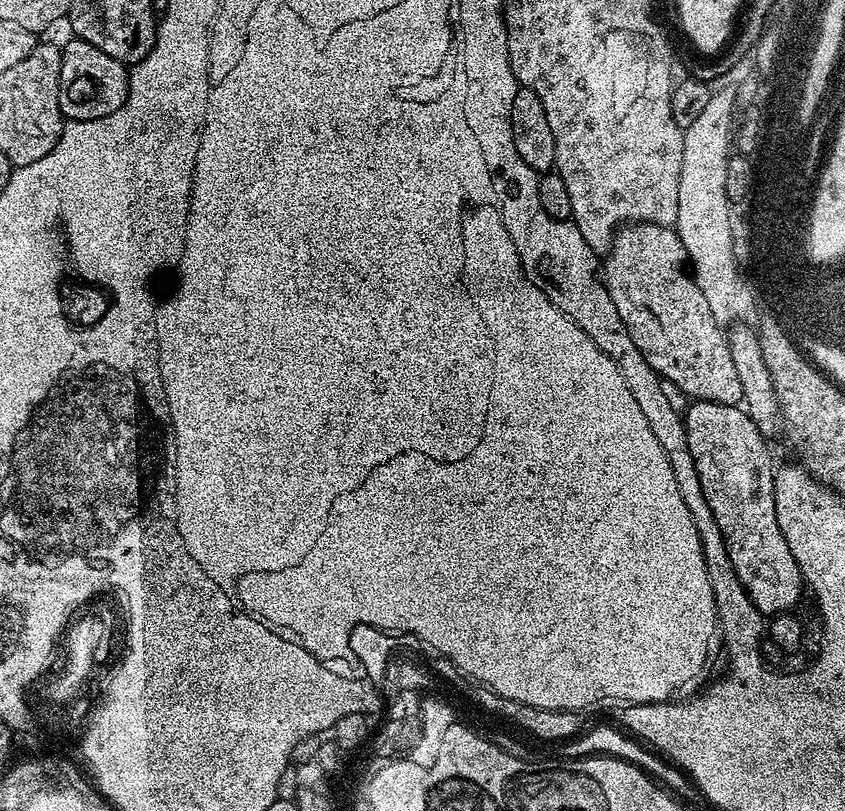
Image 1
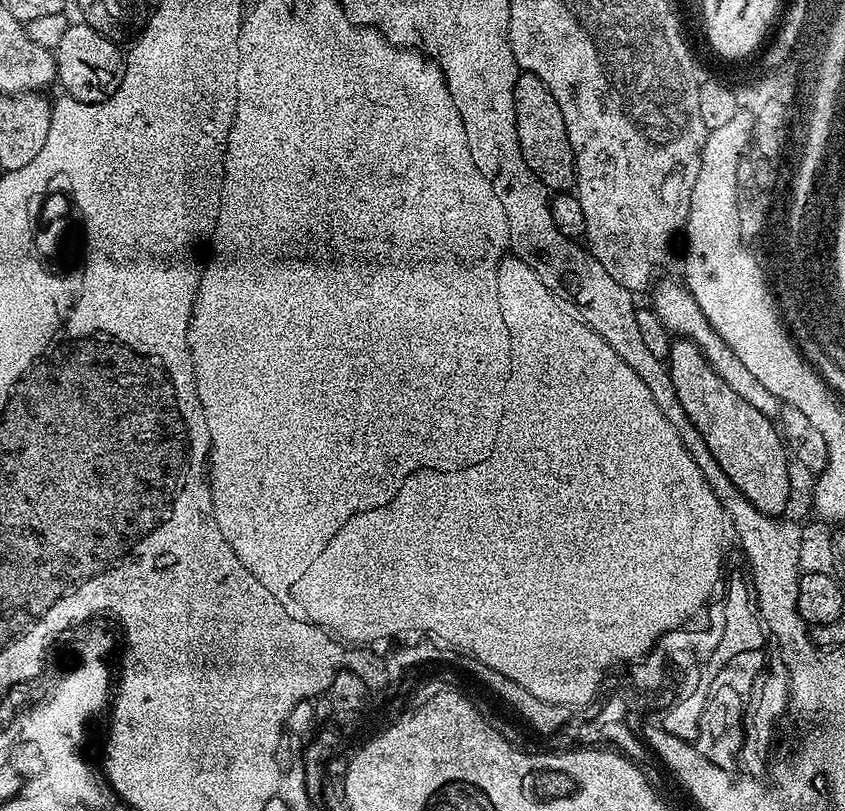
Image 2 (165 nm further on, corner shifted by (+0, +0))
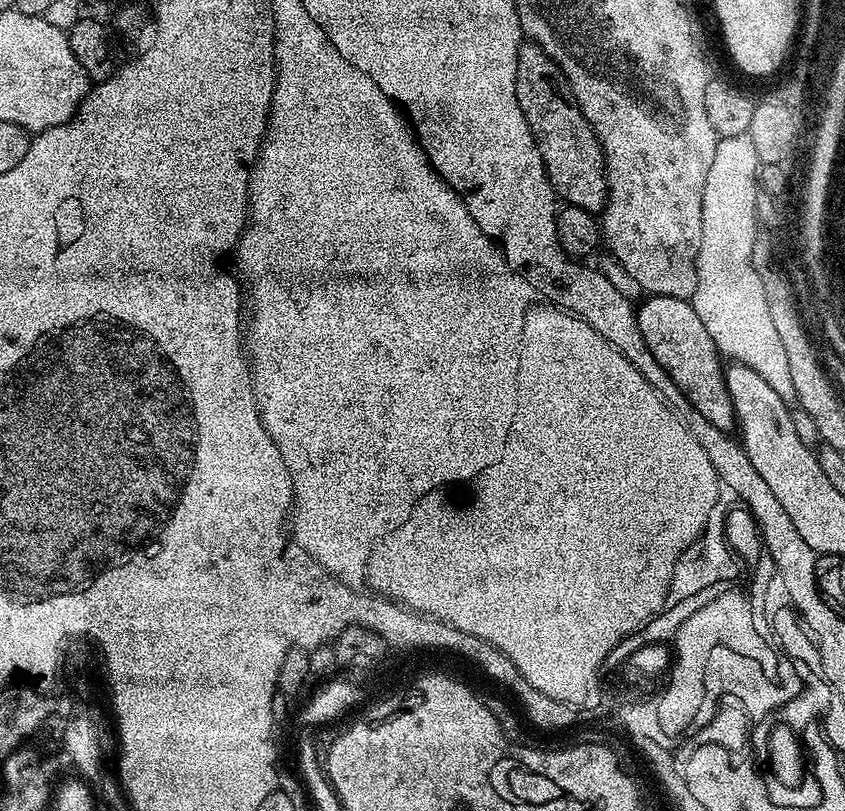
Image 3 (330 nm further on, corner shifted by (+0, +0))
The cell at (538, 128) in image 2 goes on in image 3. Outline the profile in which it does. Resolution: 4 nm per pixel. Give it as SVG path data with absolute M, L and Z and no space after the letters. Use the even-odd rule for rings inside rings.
M531 42L521 43L516 75L518 106L522 106L526 114L526 122L534 134L538 154L542 154L550 186L564 204L573 204L587 212L600 214L608 203L608 171L604 168L604 151L582 110L561 87L563 84L562 70L552 61L550 54L542 50L542 46Z

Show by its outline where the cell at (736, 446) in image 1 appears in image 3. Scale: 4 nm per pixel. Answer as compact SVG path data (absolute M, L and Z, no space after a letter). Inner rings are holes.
M649 295L639 301L636 317L638 330L642 330L642 338L646 338L646 346L650 354L654 354L654 362L670 374L674 386L682 390L692 409L702 414L706 422L718 426L718 430L731 433L736 428L736 411L726 386L725 365L714 338L710 338L702 318L698 318L698 310L694 310L691 299Z

